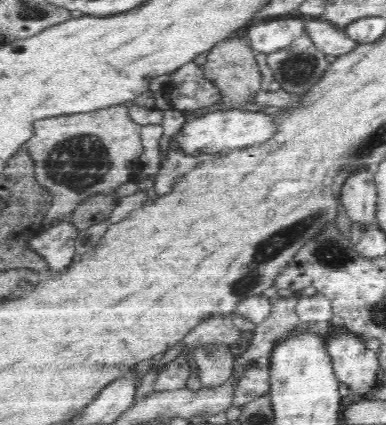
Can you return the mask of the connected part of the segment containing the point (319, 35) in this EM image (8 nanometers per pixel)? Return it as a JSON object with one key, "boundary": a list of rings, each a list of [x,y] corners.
{"boundary":[[[304,17],[302,23],[304,23],[304,30],[312,40],[316,50],[326,55],[342,56],[342,54],[352,52],[359,45],[347,33],[334,27],[330,21],[316,17]]]}

